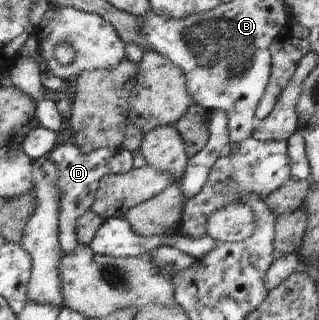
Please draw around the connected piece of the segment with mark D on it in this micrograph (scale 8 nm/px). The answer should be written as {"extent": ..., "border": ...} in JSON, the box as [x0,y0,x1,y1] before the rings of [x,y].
{"extent":[45,142,133,256],"border":[[[66,142],[54,146],[54,149],[48,152],[45,157],[58,166],[58,241],[63,255],[67,256],[77,250],[79,243],[75,234],[75,223],[81,215],[91,209],[99,181],[108,174],[121,174],[130,171],[133,168],[133,155],[131,151],[121,147],[118,149],[100,148],[90,153],[84,153],[80,151],[78,146]]]}

